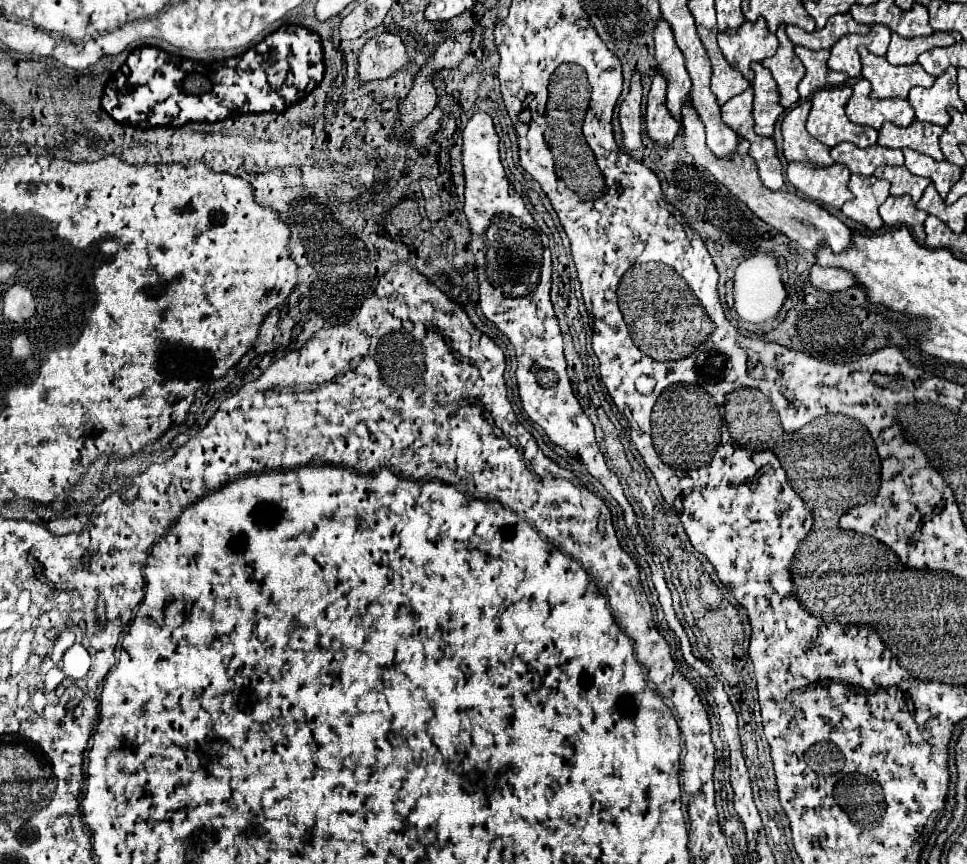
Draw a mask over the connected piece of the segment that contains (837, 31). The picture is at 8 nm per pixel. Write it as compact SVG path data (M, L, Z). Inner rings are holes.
M849 13L845 15L833 15L827 25L821 31L813 31L807 33L801 27L787 27L787 37L795 43L795 45L803 45L807 49L831 49L843 35L849 33L869 33L869 25L859 25L857 21L853 21L853 17L849 17Z

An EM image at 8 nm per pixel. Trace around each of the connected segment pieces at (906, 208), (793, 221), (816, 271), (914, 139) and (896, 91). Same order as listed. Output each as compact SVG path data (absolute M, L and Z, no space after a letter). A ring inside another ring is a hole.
M889 197L881 207L879 215L883 219L883 225L889 229L895 227L907 227L919 241L925 239L923 221L927 219L925 211L919 211L911 197Z
M693 107L683 109L683 131L685 131L685 135L683 135L685 149L689 155L693 155L695 163L705 167L719 183L723 183L735 197L739 197L751 209L751 213L755 213L761 221L765 221L773 229L781 231L785 237L799 243L803 249L817 249L817 247L825 245L833 253L841 253L853 245L853 231L845 223L841 223L837 217L827 213L823 207L819 207L811 201L799 199L797 195L787 193L787 191L767 189L759 177L757 163L749 157L749 141L741 139L737 153L733 153L733 157L729 157L729 161L713 157L713 153L709 153L709 149L705 145L705 127L699 121L697 111Z
M813 265L809 271L809 281L813 287L821 291L843 291L855 285L853 275L845 273L845 269L833 269L833 267L819 267Z
M913 121L909 127L897 127L893 123L885 123L879 131L879 145L889 149L901 149L911 147L917 153L929 155L935 161L943 161L943 153L939 149L939 137L945 129L937 127L933 123Z
M859 47L861 63L863 63L863 77L871 83L871 97L873 99L907 99L911 87L933 85L935 77L929 75L919 63L907 67L889 65L885 57L877 57L865 47Z

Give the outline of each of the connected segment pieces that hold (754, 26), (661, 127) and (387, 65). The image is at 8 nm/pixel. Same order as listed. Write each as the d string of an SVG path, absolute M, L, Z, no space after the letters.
M745 21L743 27L733 33L719 33L717 35L719 47L727 59L727 63L737 69L749 83L753 81L753 69L751 63L753 61L763 61L767 57L773 57L773 53L777 51L777 37L773 33L769 33L767 23L755 21L749 23Z
M655 75L651 83L651 91L647 95L647 113L645 113L645 129L653 143L669 145L677 137L679 123L671 117L665 107L667 101L667 83L663 75Z
M381 33L369 39L359 55L361 79L387 79L411 63L399 35Z

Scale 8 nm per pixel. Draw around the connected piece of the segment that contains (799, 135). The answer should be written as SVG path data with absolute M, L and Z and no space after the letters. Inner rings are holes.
M799 101L797 107L783 117L781 123L783 155L789 163L797 161L797 163L811 163L815 167L829 167L835 163L829 155L829 147L811 137L805 129L809 109L811 109L809 101Z

